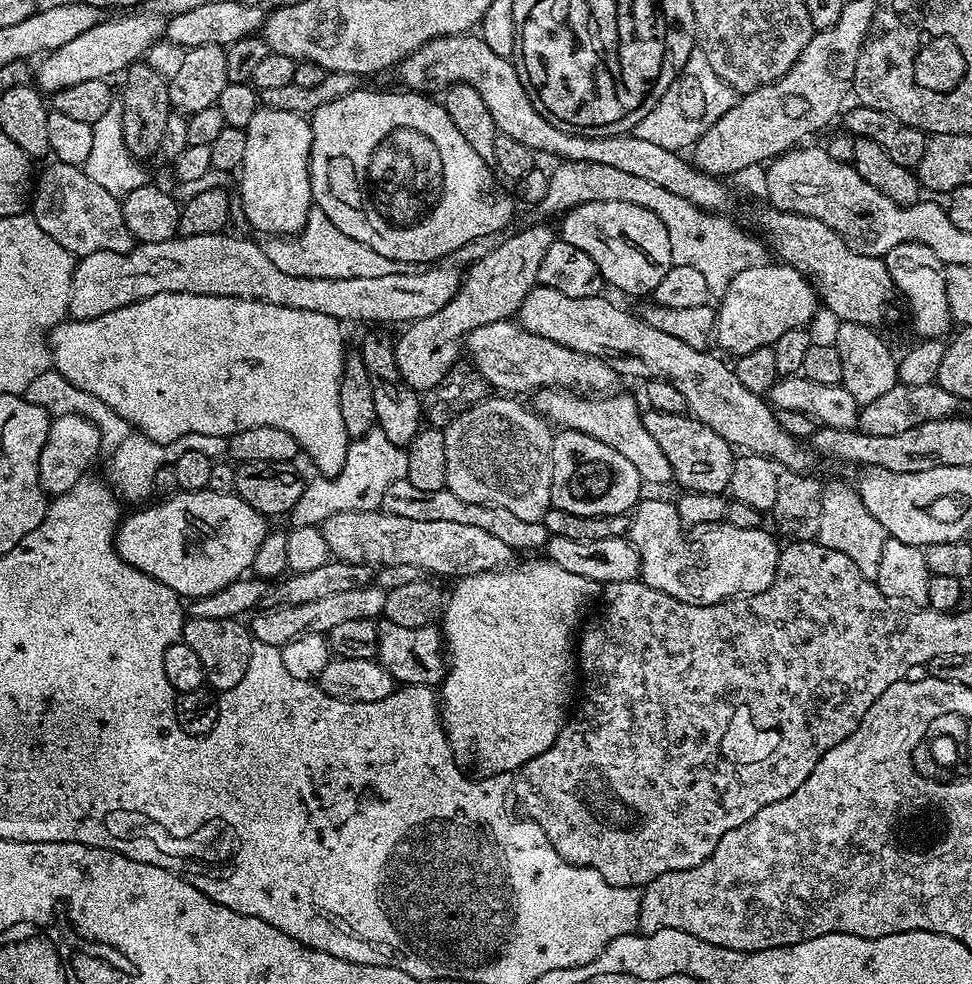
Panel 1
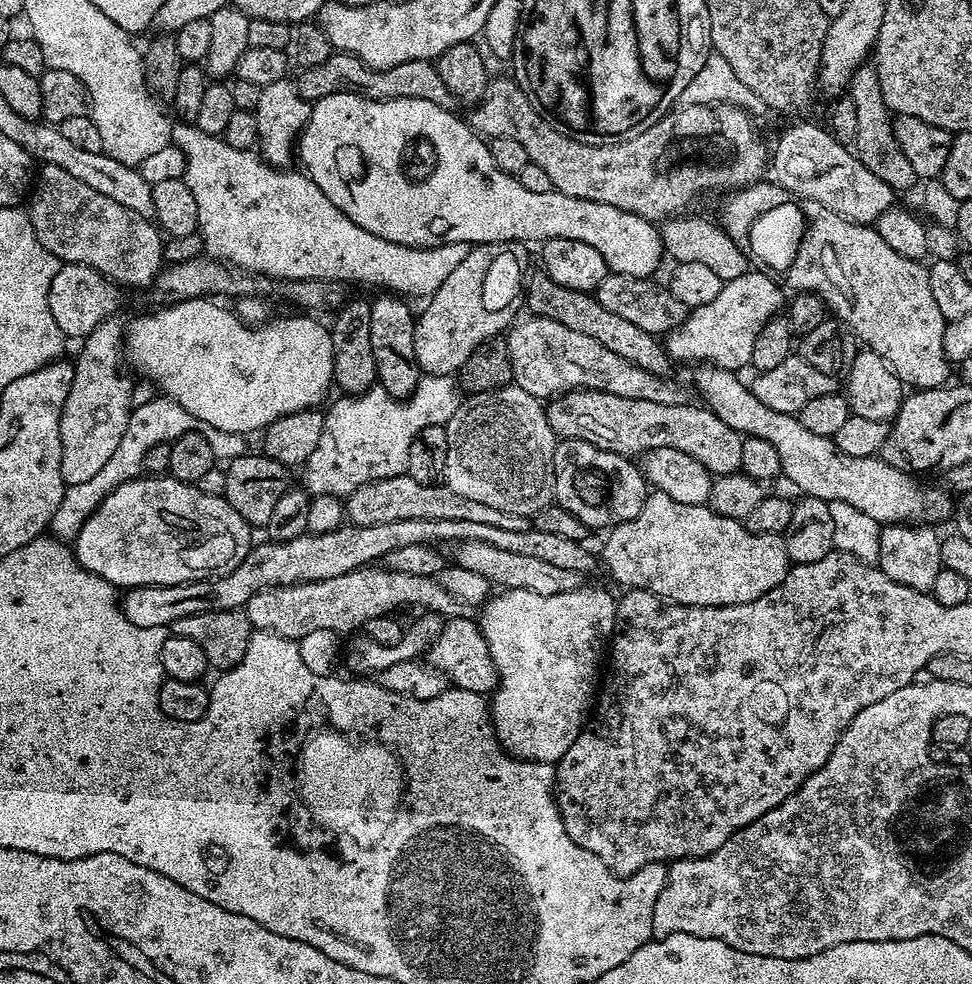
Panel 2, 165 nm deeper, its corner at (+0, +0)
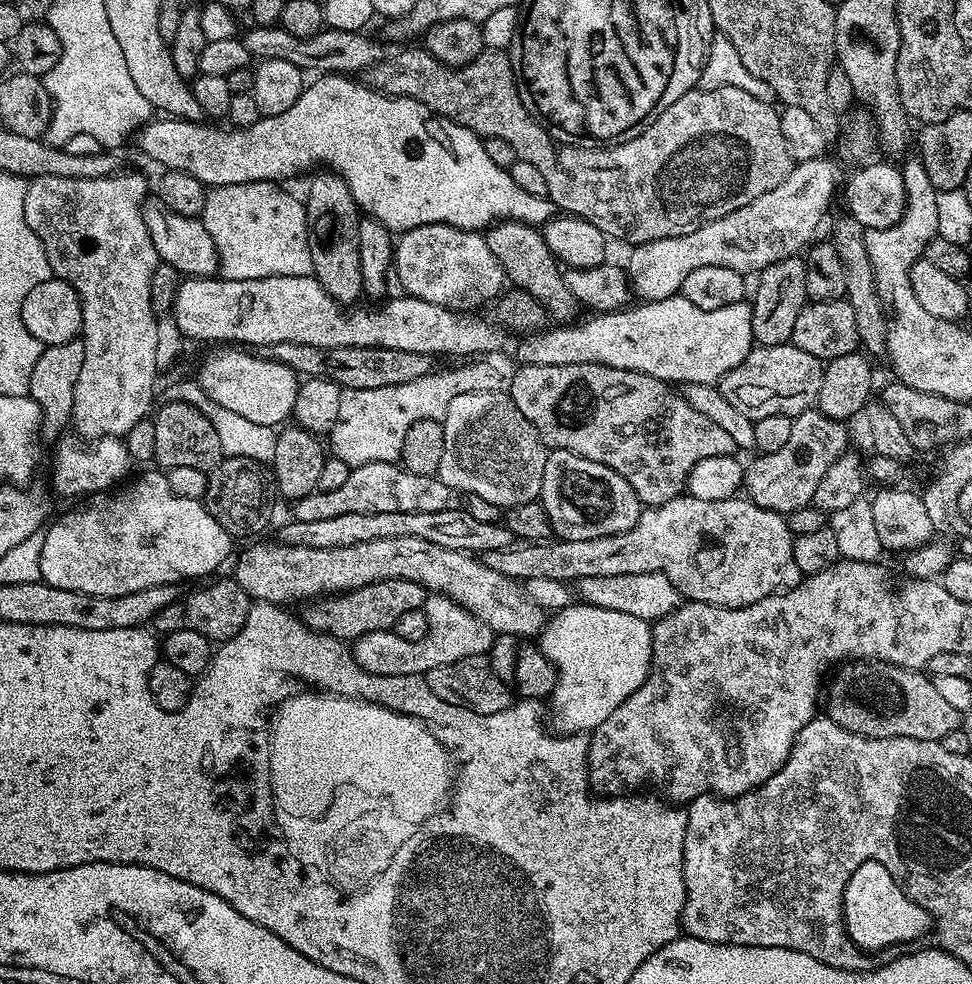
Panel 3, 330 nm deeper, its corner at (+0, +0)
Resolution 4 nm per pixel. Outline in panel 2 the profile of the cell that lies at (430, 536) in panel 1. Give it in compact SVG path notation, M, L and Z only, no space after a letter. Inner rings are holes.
M461 540L455 545L455 567L474 570L474 574L482 574L491 585L501 584L501 589L530 590L534 594L570 594L570 590L585 587L585 573L578 570L562 570L539 558L529 558L523 554L514 554L511 550L498 550L498 546L490 546L486 542Z

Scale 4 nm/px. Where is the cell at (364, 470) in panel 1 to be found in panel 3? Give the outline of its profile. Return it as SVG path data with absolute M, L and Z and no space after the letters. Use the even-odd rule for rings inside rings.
M476 358L471 362L460 362L457 368L444 368L441 372L440 369L433 370L422 378L414 378L414 382L402 382L400 386L378 386L378 390L343 389L338 422L334 422L330 433L331 455L349 464L352 469L370 462L396 464L402 454L406 430L410 430L414 422L443 421L450 402L454 402L458 394L478 390L498 392L505 387L506 376L490 361L488 358Z

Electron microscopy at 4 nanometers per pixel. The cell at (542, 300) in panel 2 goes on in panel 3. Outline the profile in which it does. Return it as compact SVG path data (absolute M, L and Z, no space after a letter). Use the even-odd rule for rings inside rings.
M497 220L495 224L488 225L484 237L486 246L490 246L490 254L498 258L505 277L515 287L534 294L553 321L572 322L577 319L578 305L574 294L570 294L566 287L561 265L550 254L550 246L546 246L543 231L539 227L523 224L521 220Z

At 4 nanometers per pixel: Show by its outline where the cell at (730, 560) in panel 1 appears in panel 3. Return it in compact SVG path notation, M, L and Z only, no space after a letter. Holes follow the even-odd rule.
M681 494L665 504L645 507L638 522L634 522L634 526L630 526L630 530L622 534L585 540L549 538L520 542L510 548L483 553L482 559L486 566L490 566L490 570L498 570L498 574L506 574L506 578L521 582L530 578L554 578L575 582L582 578L598 578L606 574L657 572L670 578L670 582L678 586L685 601L713 604L719 608L745 608L800 583L802 574L798 570L798 562L794 562L793 539L787 519L781 513L766 510L747 498L702 502L702 498Z

